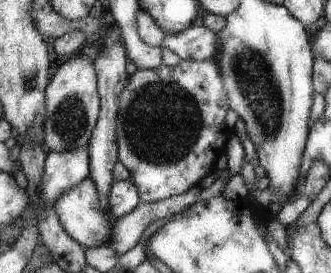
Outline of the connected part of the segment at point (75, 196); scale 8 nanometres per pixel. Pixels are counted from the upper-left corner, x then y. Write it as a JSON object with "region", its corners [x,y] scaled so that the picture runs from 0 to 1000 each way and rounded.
{"region":[[[269,648],[248,656],[218,692],[187,711],[181,729],[160,744],[160,755],[187,839],[254,912],[326,897],[332,853],[338,853],[338,802],[308,766],[293,685]]]}

